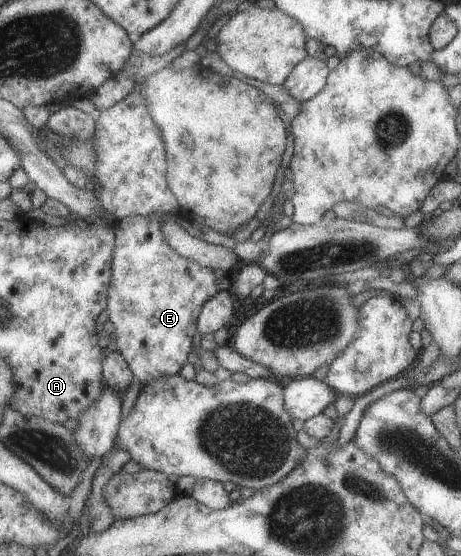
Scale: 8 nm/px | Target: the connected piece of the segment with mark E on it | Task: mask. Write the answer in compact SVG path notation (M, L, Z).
M130 216L118 222L116 226L118 245L114 255L114 279L110 289L109 313L115 324L117 342L115 348L126 357L133 376L140 381L141 389L152 383L154 379L165 378L166 375L178 375L188 363L188 355L192 352L192 337L197 330L197 321L206 301L220 293L214 270L202 267L192 259L180 255L164 239L161 223L148 216Z

